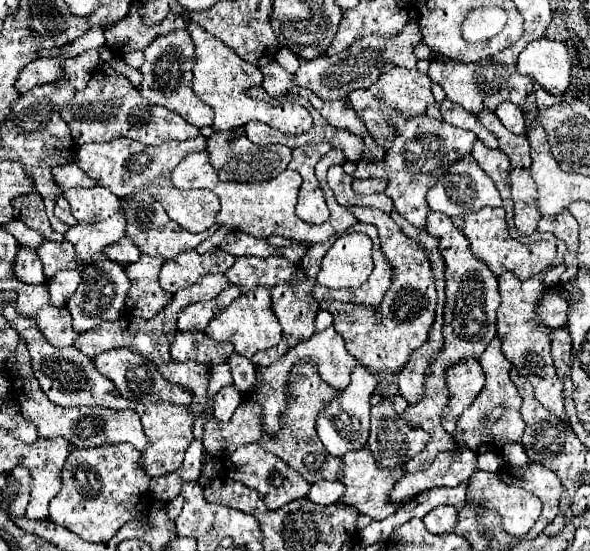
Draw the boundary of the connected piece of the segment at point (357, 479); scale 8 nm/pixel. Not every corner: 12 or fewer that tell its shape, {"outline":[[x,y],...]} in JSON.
{"outline":[[369,447],[343,457],[347,491],[339,503],[381,521],[403,469],[381,469]]}

